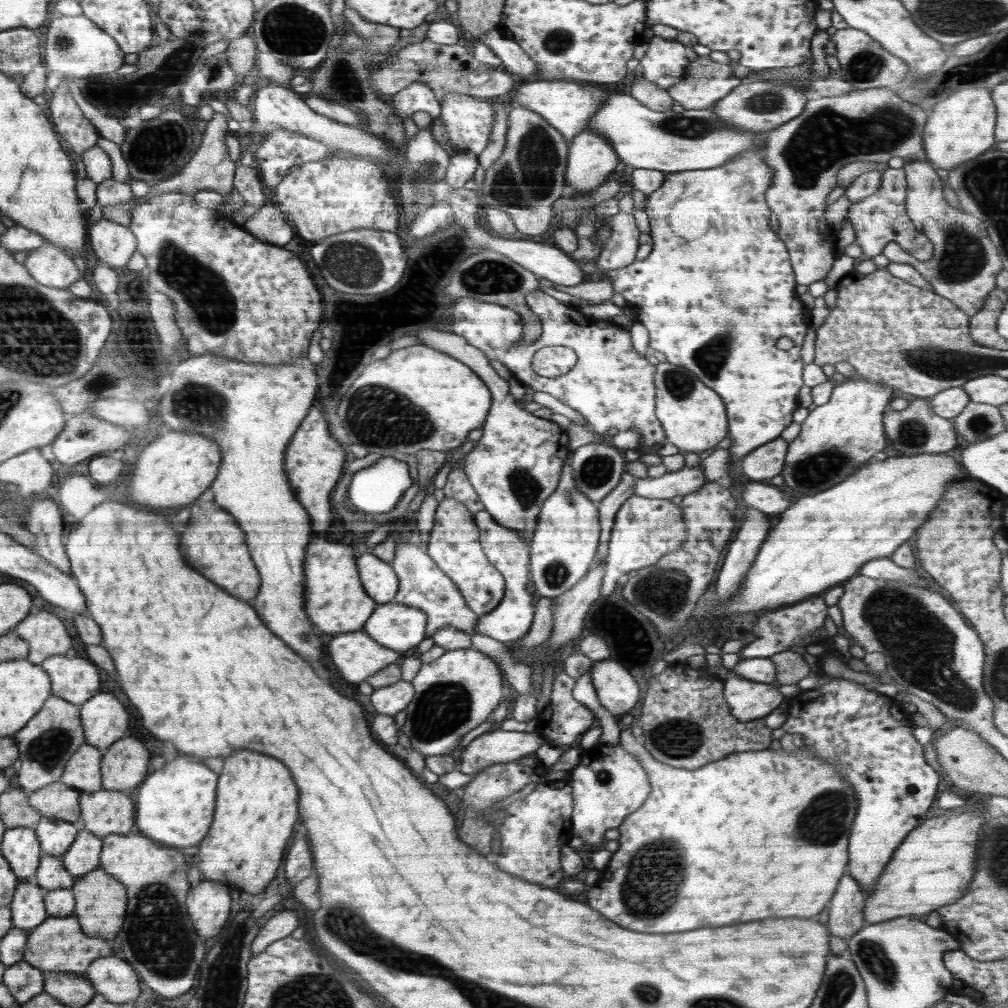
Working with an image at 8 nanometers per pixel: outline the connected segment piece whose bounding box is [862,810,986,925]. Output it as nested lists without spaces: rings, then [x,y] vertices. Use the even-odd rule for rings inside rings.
[[[950,810],[920,822],[896,847],[874,889],[865,894],[864,922],[871,925],[896,916],[928,914],[934,908],[954,904],[966,894],[972,880],[978,828],[984,823],[980,810]]]

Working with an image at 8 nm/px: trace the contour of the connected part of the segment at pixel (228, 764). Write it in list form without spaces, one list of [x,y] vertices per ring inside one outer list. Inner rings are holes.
[[[236,750],[223,761],[224,769],[217,780],[212,824],[208,834],[197,844],[199,852],[192,861],[202,870],[202,878],[226,882],[226,885],[242,889],[249,895],[258,895],[274,880],[278,867],[285,858],[290,836],[295,834],[294,824],[299,818],[298,785],[294,784],[290,770],[280,760],[266,756],[266,753]]]

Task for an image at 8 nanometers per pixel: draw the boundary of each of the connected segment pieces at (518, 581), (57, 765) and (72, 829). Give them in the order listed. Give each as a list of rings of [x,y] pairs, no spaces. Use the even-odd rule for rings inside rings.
[[[480,510],[473,517],[484,554],[505,580],[505,594],[500,604],[492,612],[479,618],[474,634],[484,634],[502,642],[522,639],[531,629],[535,614],[536,597],[526,591],[526,583],[530,578],[530,547],[516,529],[498,524],[486,510]]]
[[[51,696],[44,708],[19,732],[13,735],[18,745],[18,784],[31,793],[61,780],[65,767],[82,745],[85,744],[84,724],[81,722],[81,706]]]
[[[44,816],[34,827],[40,839],[42,854],[59,857],[68,851],[80,828],[79,824],[56,821]]]

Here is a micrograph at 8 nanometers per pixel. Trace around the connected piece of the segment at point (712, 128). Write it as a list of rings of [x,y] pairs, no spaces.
[[[630,93],[609,94],[606,104],[590,116],[586,129],[604,135],[613,144],[621,162],[636,169],[678,173],[714,169],[732,161],[736,156],[766,149],[768,134],[726,125],[712,108],[684,109],[683,112],[650,110]]]

